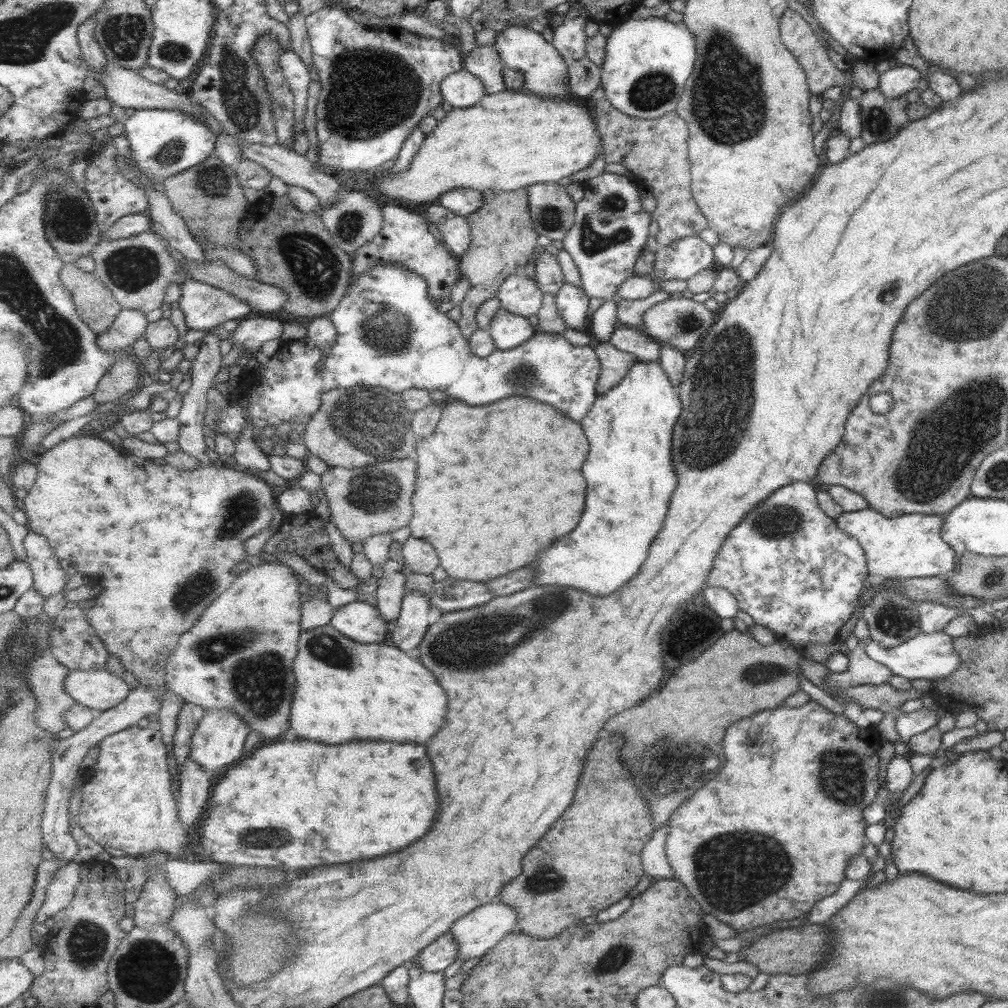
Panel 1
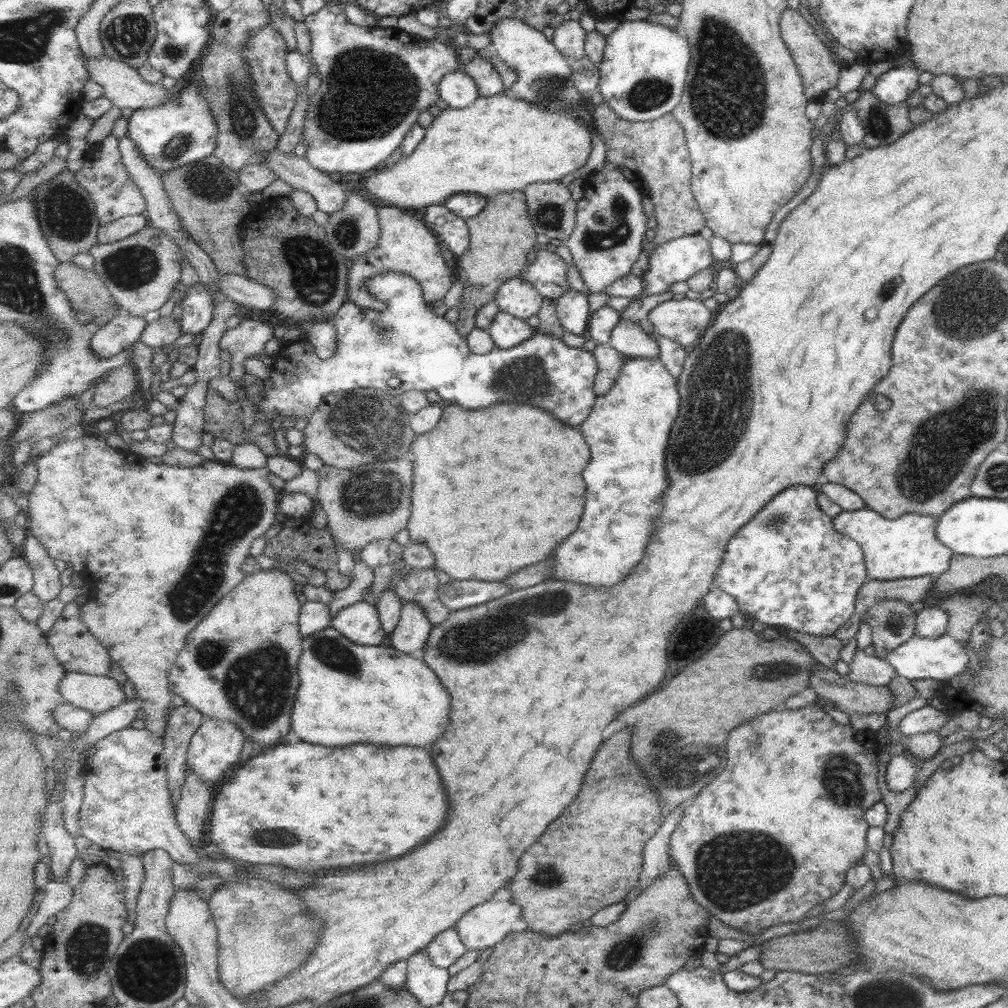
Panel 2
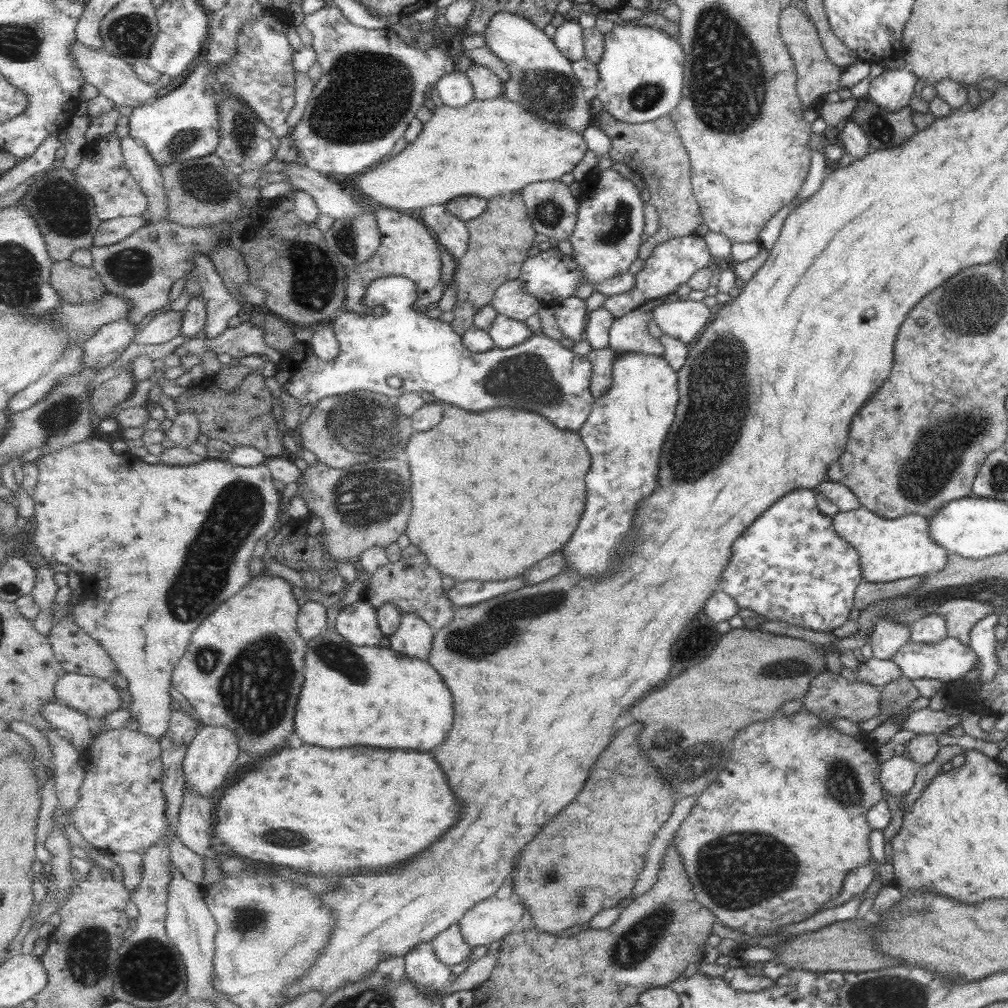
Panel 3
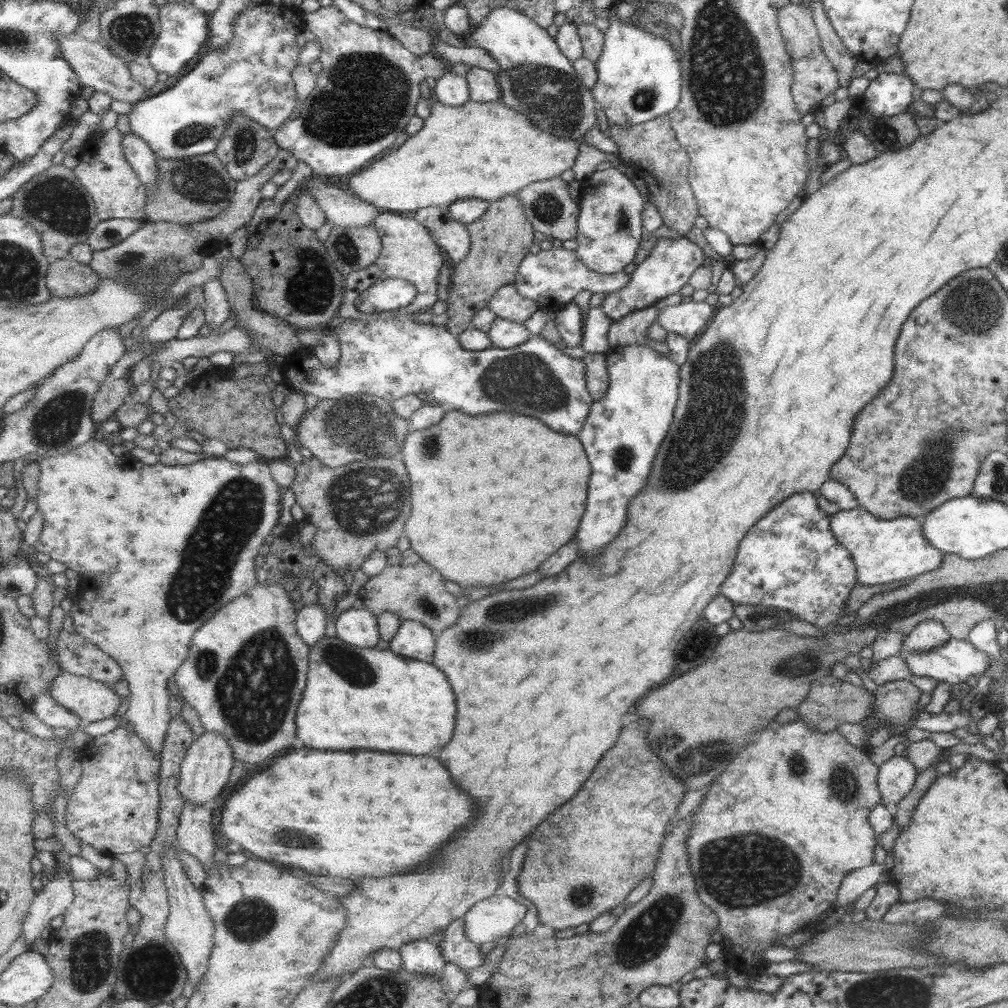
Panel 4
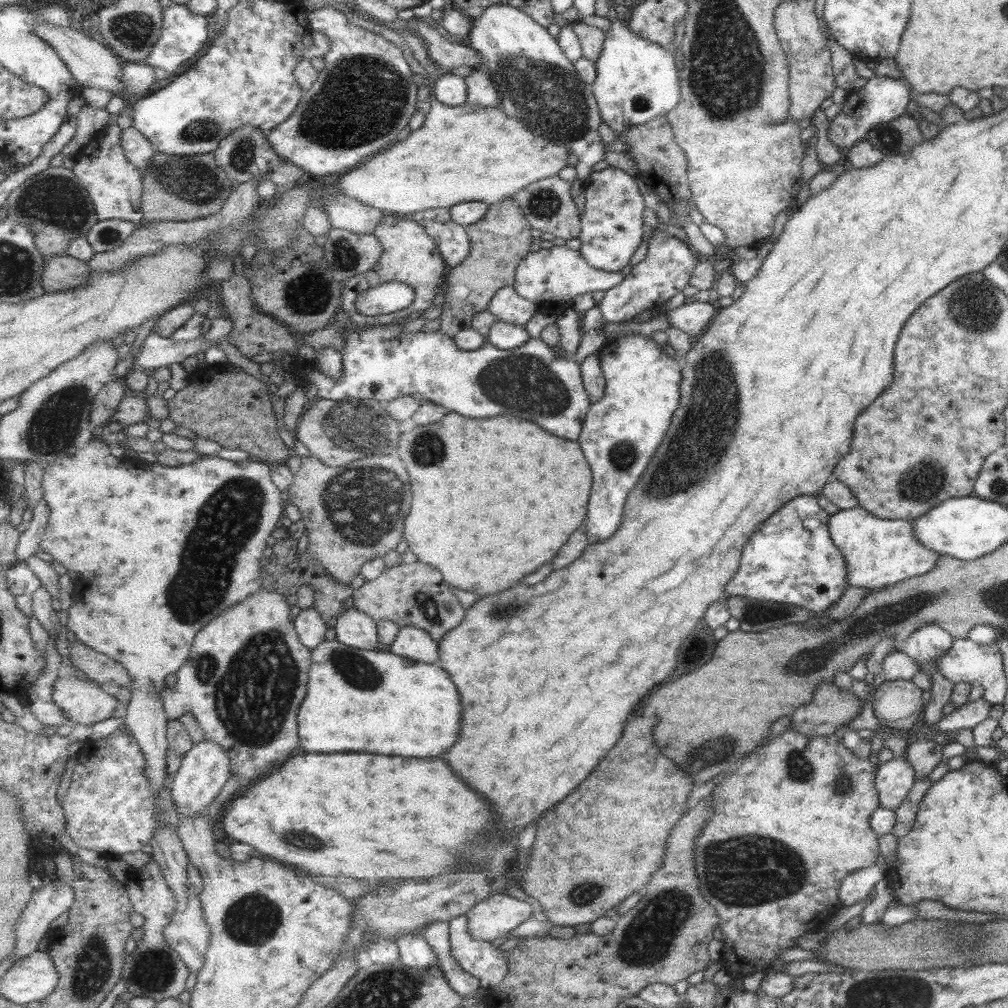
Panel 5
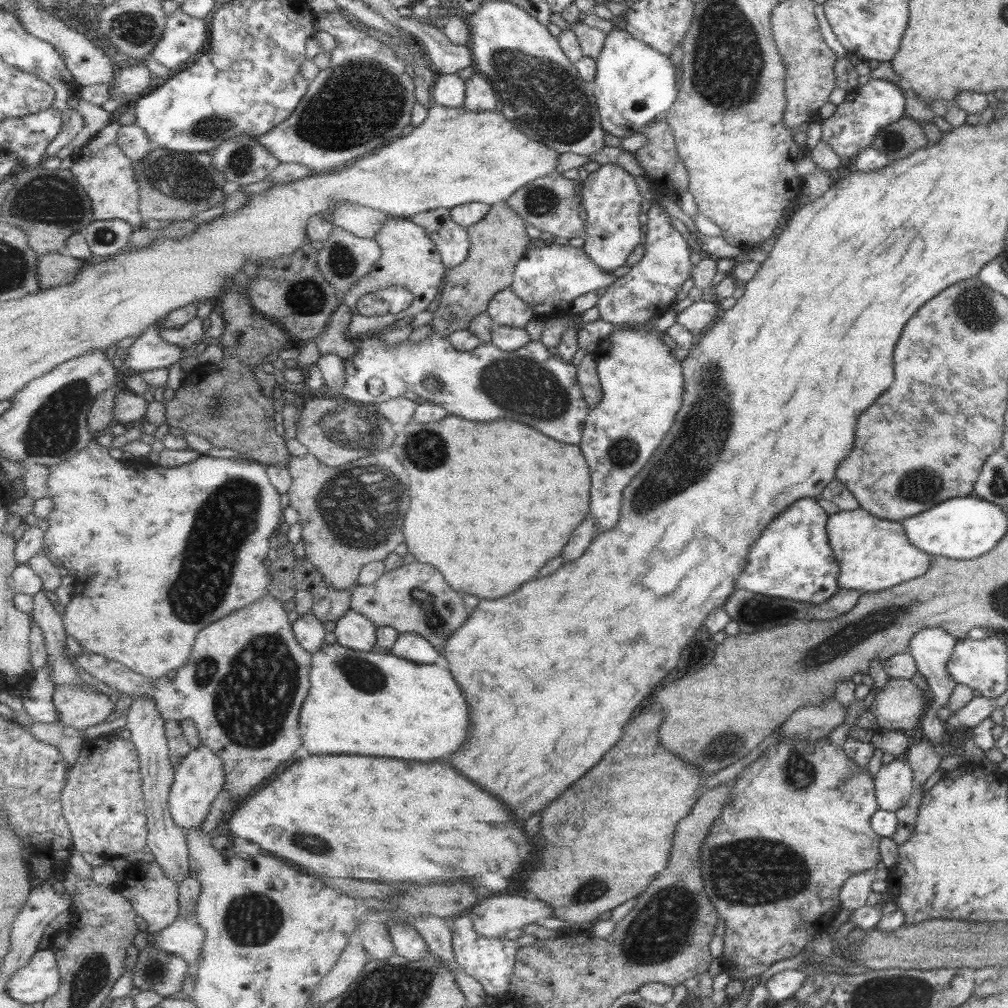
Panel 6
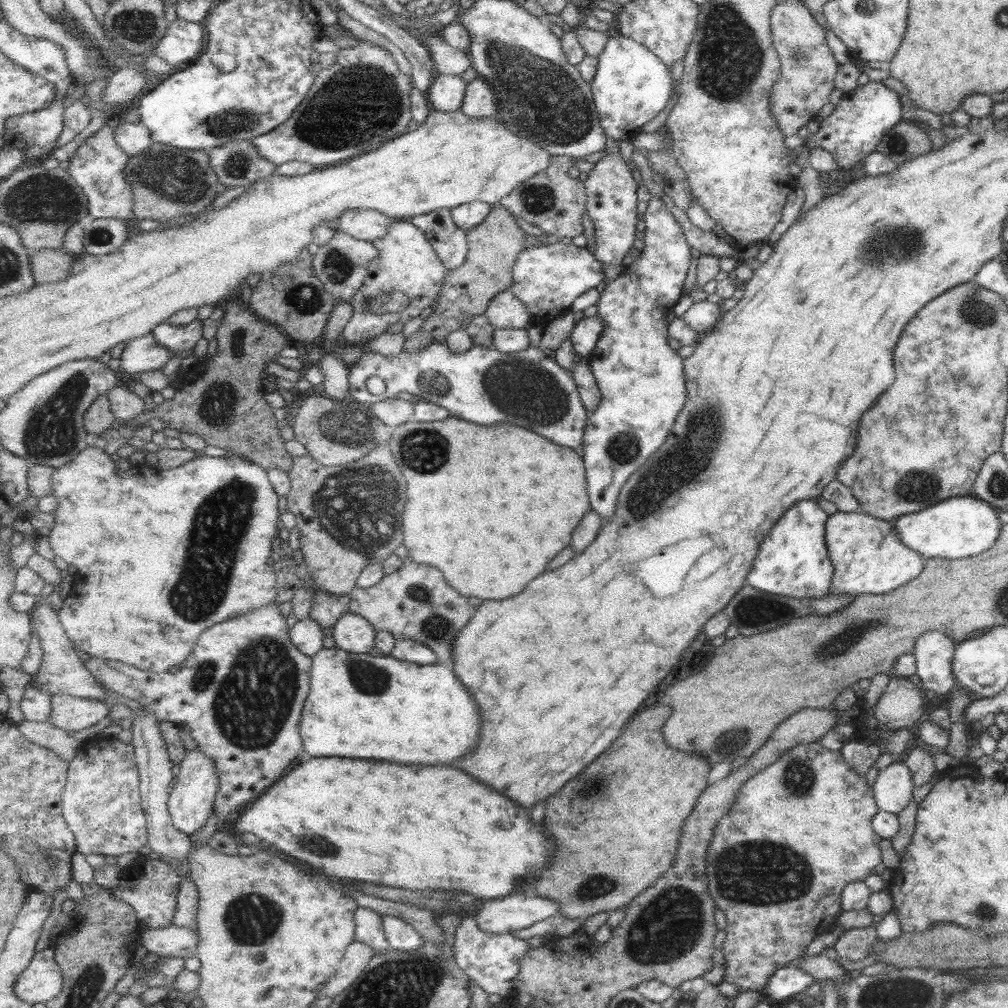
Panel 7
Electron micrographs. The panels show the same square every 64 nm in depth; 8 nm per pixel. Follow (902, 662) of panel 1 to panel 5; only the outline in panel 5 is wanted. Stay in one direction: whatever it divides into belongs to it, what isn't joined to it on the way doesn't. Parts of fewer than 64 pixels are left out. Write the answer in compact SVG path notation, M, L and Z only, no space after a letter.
M953 639L951 647L935 659L935 670L941 674L945 680L952 684L957 682L968 682L971 686L981 686L983 689L982 698L991 705L1001 704L1005 698L1005 675L1003 674L1003 664L1001 664L1001 654L998 646L987 646L987 644L975 644L972 640Z

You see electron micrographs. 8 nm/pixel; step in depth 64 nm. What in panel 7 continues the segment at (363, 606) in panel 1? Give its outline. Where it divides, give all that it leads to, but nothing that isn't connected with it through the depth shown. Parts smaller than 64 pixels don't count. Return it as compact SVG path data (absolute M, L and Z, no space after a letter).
M349 612L337 621L332 636L337 647L361 654L376 647L377 633L367 617Z

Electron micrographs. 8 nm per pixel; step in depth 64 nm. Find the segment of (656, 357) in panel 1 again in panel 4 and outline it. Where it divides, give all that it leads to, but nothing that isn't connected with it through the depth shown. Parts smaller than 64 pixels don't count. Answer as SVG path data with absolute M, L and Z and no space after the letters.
M653 307L643 308L629 313L619 321L614 321L610 329L610 347L627 347L640 345L650 347L651 350L665 356L669 356L669 348L663 342L655 342L649 336L649 327L656 323L660 310Z

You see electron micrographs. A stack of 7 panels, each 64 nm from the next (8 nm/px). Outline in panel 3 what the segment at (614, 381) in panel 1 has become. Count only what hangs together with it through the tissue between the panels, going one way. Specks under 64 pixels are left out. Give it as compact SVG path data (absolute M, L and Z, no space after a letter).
M609 347L602 350L592 350L587 355L594 362L591 391L596 400L607 395L611 386L613 386L613 372L618 360L618 354L617 351Z

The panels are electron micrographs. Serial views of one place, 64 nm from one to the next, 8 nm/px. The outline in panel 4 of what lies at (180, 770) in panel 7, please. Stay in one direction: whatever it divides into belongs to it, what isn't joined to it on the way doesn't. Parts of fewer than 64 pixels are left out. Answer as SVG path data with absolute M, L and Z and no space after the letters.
M205 730L193 741L183 759L181 776L179 776L179 791L183 795L183 800L212 805L227 786L235 763L235 751L231 741L221 731Z

